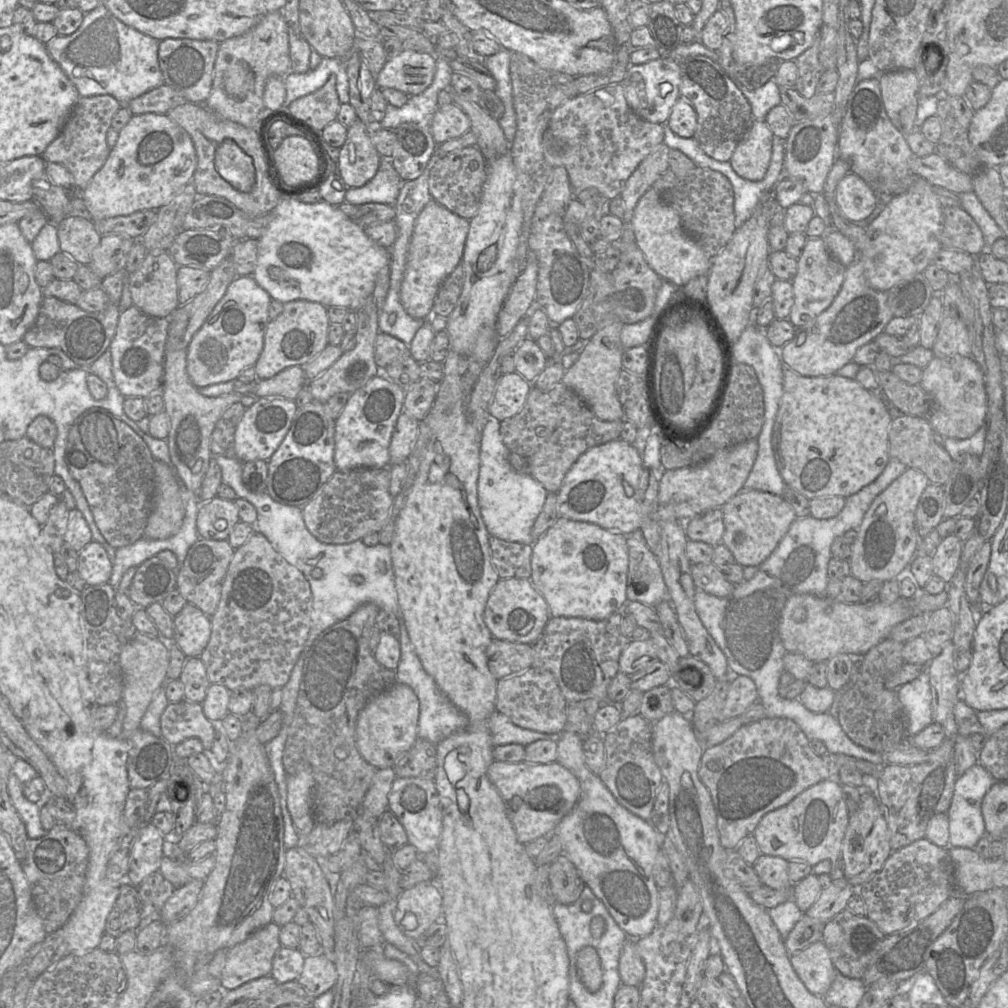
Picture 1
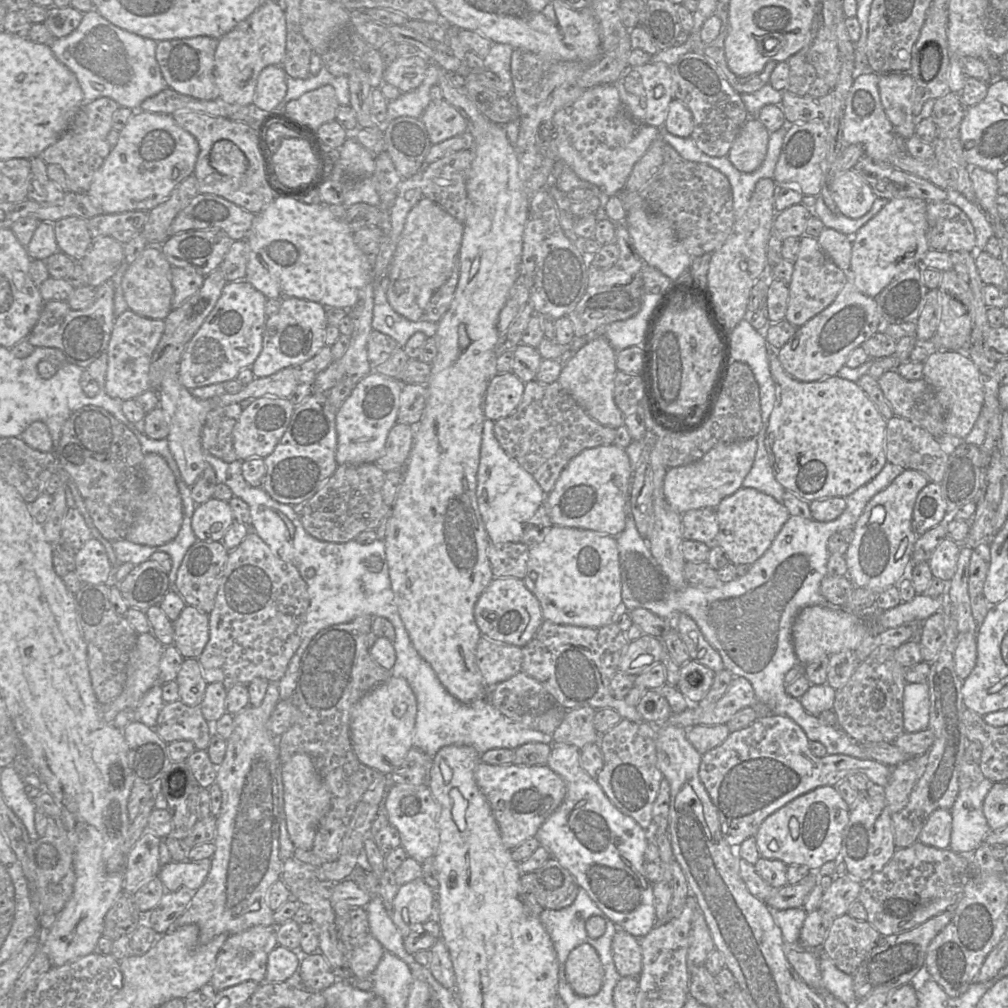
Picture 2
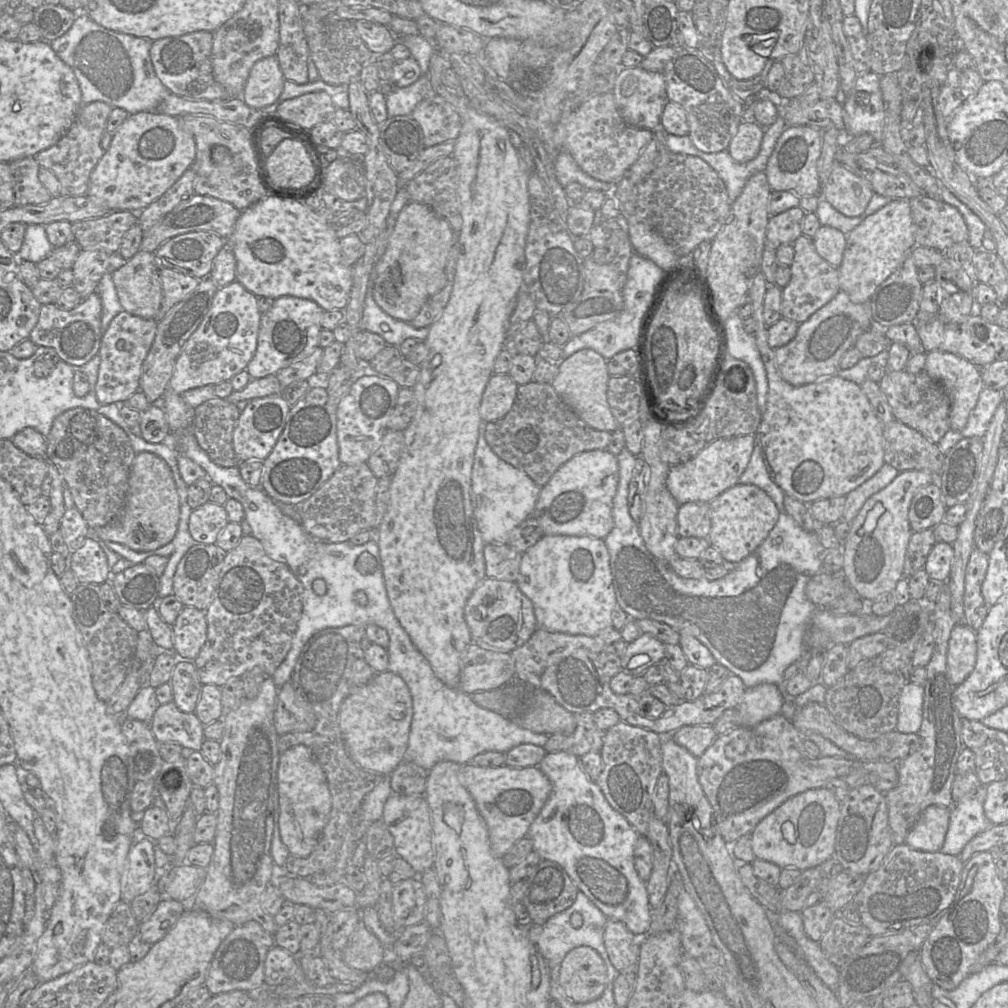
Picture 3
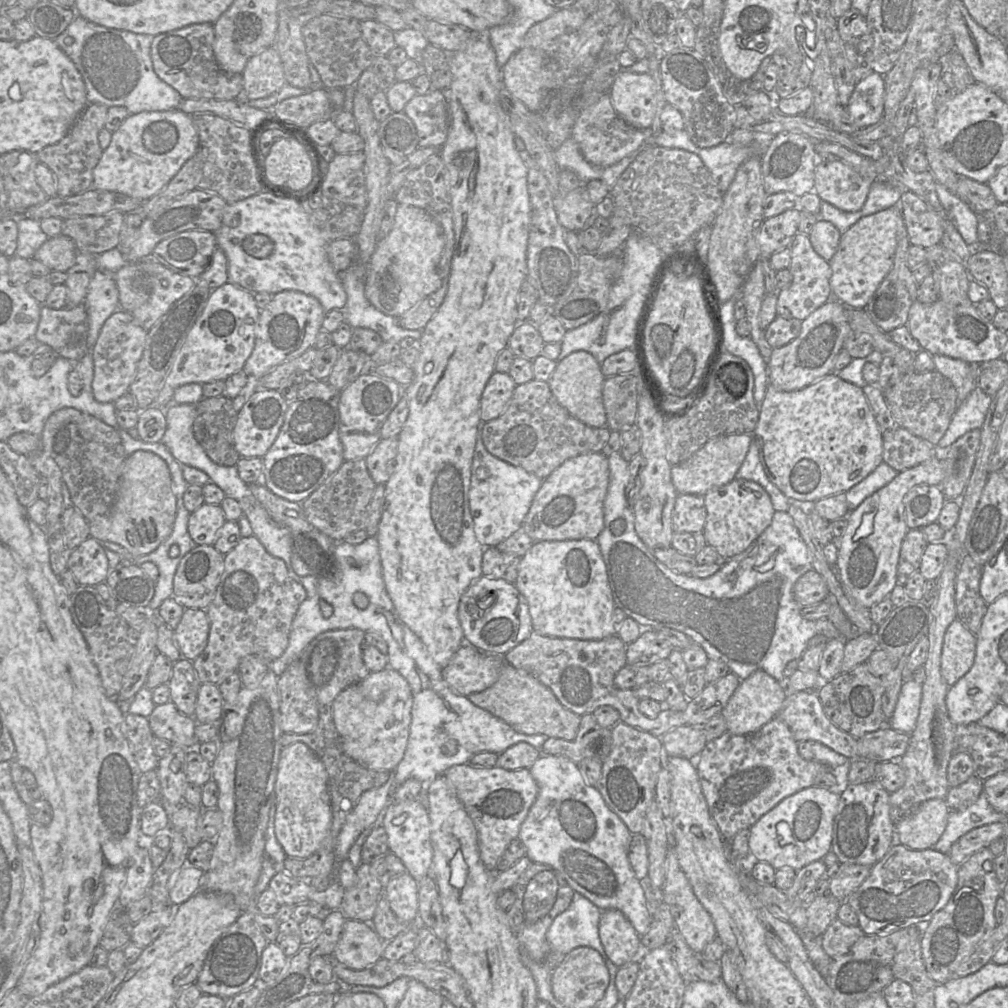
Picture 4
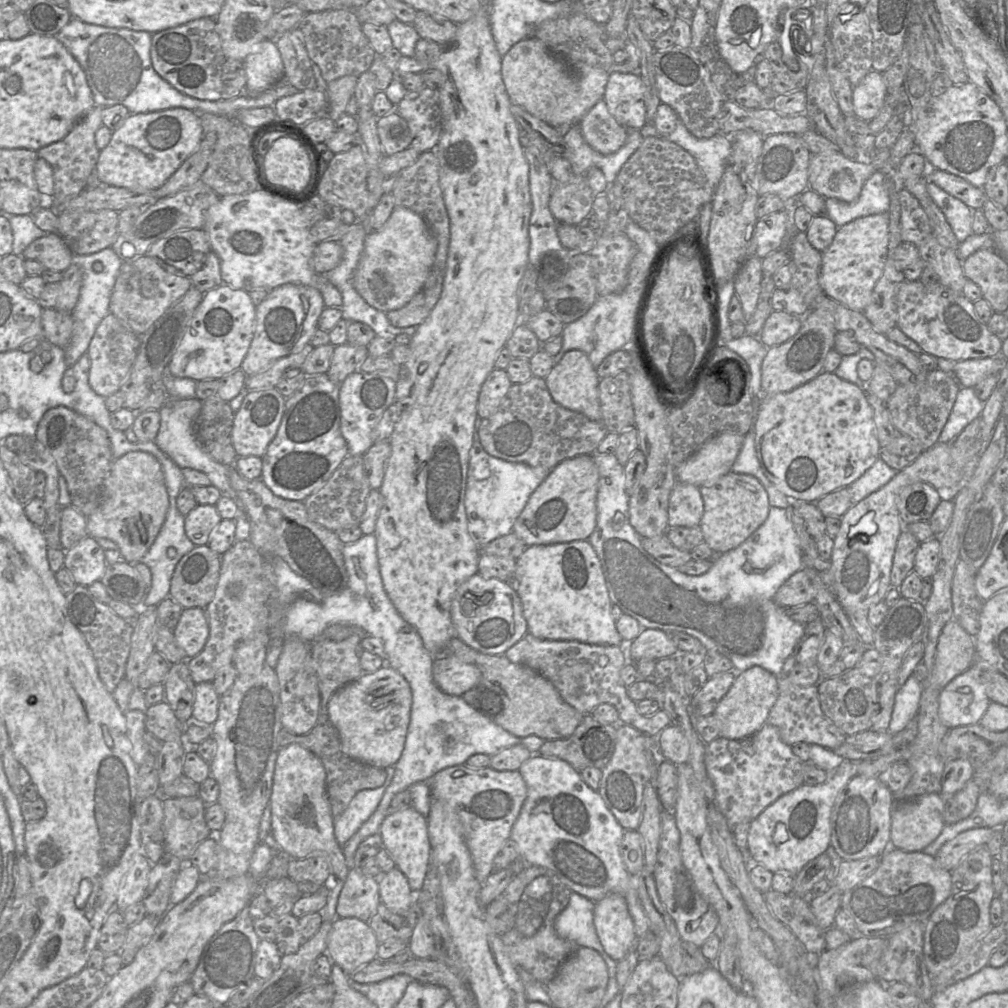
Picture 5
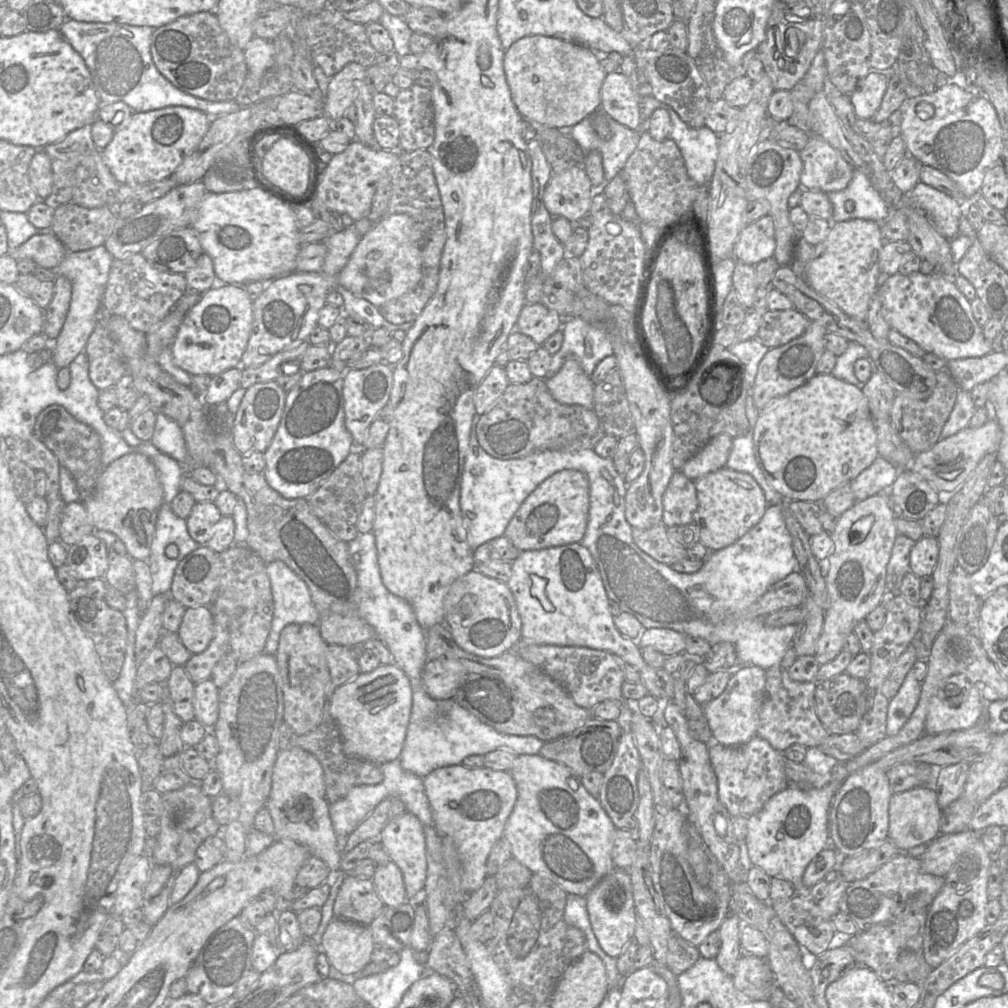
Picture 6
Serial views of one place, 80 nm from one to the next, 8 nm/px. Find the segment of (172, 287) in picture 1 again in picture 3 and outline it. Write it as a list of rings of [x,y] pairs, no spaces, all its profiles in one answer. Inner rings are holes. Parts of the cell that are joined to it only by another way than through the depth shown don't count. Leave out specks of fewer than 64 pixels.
[[[139,251],[125,265],[112,271],[119,302],[124,311],[154,319],[160,309],[160,265],[154,253]]]

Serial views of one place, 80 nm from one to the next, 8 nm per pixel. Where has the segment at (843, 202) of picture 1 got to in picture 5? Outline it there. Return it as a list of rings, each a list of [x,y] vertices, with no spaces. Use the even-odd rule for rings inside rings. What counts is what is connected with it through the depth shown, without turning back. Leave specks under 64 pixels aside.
[[[890,149],[875,150],[871,163],[865,164],[848,158],[842,152],[829,155],[811,154],[808,167],[809,187],[824,198],[836,198],[851,203],[858,199],[866,180],[877,171],[886,171],[890,168]]]

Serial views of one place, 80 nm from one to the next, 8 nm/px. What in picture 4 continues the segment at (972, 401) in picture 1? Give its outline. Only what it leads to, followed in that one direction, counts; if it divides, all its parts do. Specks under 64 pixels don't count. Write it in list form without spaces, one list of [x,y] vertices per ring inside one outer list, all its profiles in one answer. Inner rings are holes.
[[[933,355],[935,370],[950,380],[957,392],[957,406],[977,387],[977,366],[944,355]]]

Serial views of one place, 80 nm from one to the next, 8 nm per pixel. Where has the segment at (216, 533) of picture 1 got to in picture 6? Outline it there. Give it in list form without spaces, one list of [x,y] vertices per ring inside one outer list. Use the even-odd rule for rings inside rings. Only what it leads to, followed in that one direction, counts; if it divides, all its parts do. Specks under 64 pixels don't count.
[[[196,502],[186,518],[190,537],[199,545],[205,545],[221,518],[222,515],[213,502]]]

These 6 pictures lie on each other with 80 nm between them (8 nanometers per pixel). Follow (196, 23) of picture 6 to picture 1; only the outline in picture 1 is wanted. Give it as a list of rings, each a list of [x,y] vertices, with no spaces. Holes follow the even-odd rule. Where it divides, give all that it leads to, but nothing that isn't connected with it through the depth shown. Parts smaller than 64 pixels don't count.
[[[167,38],[160,41],[158,61],[164,84],[175,89],[188,102],[205,105],[212,90],[213,70],[219,44],[213,40]]]

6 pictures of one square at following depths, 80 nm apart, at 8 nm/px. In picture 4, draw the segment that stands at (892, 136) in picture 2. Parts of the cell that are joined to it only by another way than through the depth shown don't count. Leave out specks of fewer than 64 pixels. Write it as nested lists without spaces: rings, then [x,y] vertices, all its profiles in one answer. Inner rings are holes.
[[[871,71],[855,86],[846,109],[859,129],[875,124],[884,113],[884,77]]]

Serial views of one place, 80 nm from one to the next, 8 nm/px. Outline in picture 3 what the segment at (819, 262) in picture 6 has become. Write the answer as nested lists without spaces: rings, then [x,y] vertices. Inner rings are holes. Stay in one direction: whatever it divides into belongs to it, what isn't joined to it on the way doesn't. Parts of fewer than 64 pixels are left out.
[[[893,199],[891,202],[867,216],[858,226],[846,235],[846,246],[839,271],[840,290],[856,304],[867,303],[882,284],[900,265],[909,251],[916,246],[915,225],[912,219],[909,199]]]

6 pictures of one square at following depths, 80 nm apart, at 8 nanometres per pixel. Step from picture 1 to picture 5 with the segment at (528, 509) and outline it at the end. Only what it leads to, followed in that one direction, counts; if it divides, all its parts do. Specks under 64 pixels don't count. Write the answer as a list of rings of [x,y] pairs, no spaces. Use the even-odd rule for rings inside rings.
[[[474,427],[473,443],[470,449],[468,465],[468,477],[465,493],[465,510],[468,520],[468,532],[476,545],[483,547],[494,539],[511,533],[513,531],[513,525],[516,519],[526,506],[530,496],[544,481],[550,471],[550,469],[541,466],[532,467],[524,463],[510,462],[491,456],[484,450],[480,442],[480,436],[477,433],[477,429]],[[480,461],[486,462],[490,469],[490,476],[484,480],[477,480],[474,477],[474,468]]]

